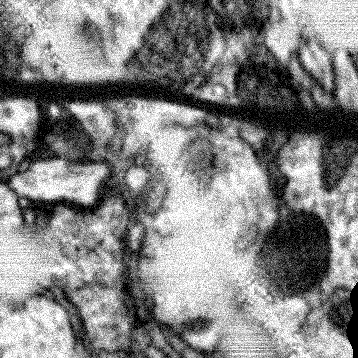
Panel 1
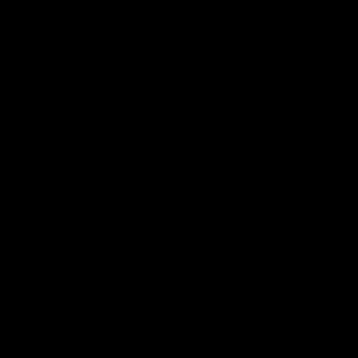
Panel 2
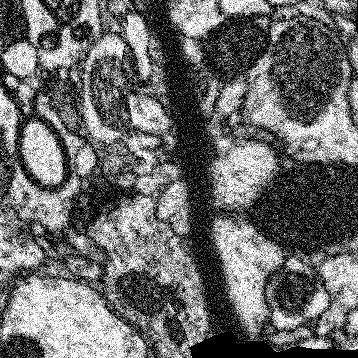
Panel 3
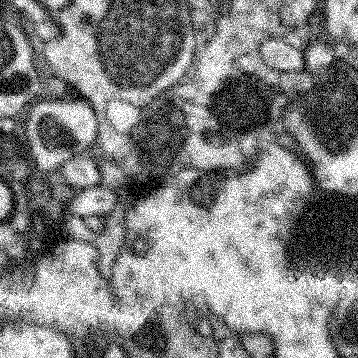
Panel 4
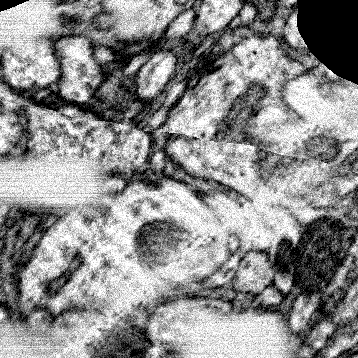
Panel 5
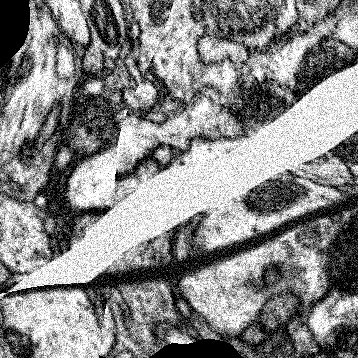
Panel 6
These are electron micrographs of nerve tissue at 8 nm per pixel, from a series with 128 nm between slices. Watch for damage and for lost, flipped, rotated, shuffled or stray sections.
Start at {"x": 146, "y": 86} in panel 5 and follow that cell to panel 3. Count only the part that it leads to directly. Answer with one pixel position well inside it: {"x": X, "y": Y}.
{"x": 144, "y": 114}

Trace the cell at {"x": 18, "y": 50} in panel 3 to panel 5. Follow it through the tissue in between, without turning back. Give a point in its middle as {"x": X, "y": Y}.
{"x": 216, "y": 11}

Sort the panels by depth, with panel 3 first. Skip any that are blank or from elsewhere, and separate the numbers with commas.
3, 4, 6, 1, 5

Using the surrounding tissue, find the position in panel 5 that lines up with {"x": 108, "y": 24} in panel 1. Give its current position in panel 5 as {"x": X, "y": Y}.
{"x": 294, "y": 99}

